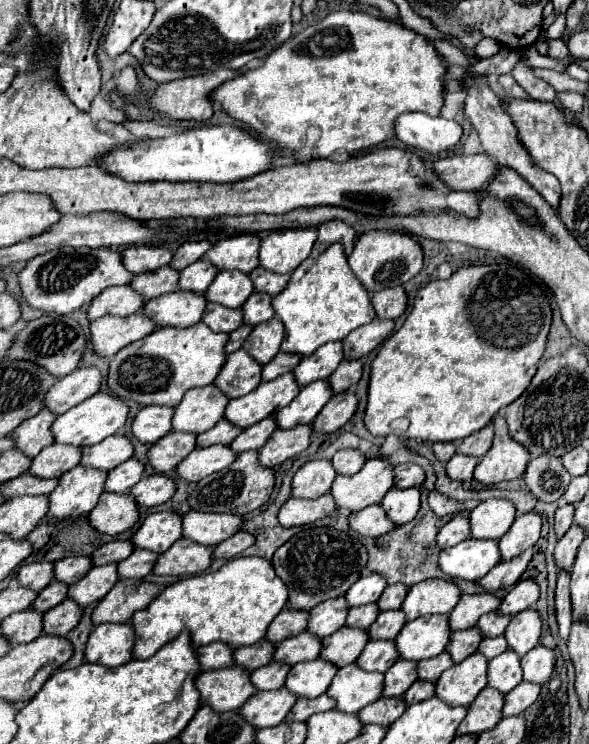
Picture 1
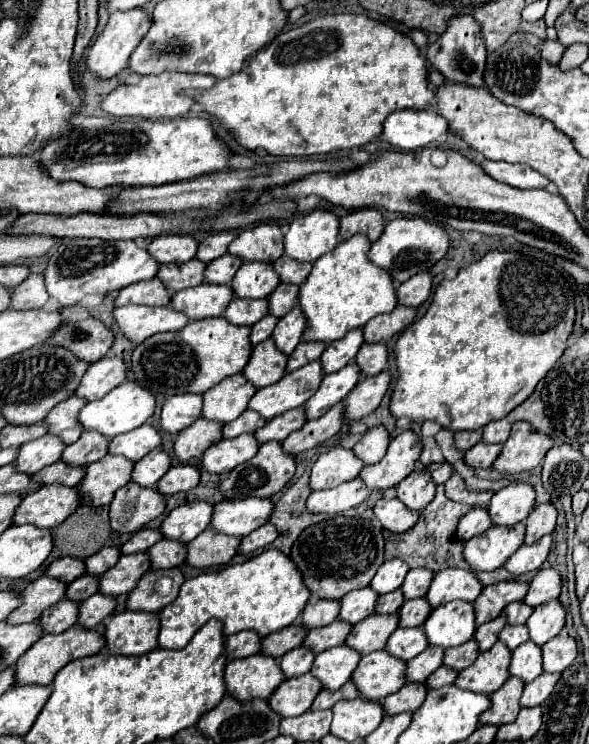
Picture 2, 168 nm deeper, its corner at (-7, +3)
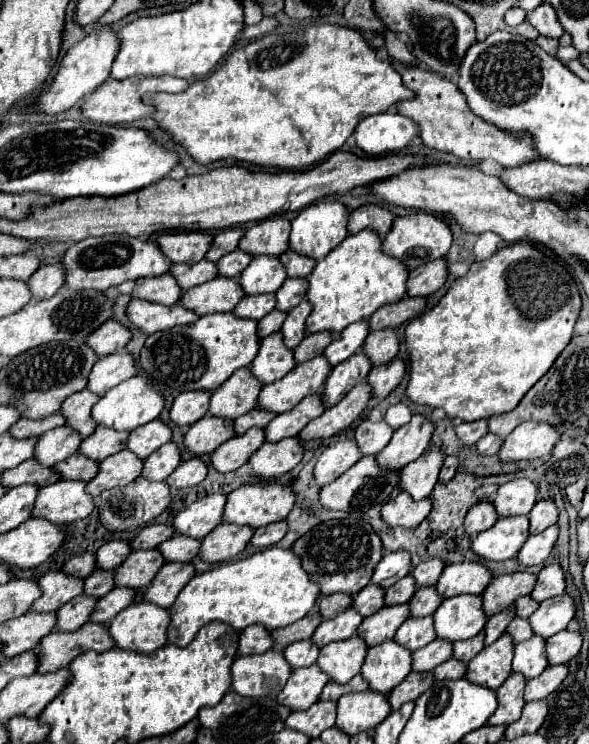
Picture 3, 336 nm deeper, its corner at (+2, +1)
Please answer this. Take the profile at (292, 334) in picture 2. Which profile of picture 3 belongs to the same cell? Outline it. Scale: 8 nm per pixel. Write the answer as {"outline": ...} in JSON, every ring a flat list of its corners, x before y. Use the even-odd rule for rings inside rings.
{"outline":[[302,301,298,307,288,311,288,317,282,325,286,347,294,349,306,337,306,317,310,315,310,311,312,311,310,301]]}

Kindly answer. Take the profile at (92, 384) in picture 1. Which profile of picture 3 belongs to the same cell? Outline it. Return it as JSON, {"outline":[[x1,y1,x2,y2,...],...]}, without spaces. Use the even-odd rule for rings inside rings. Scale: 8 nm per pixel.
{"outline":[[118,351,108,357,98,359,98,363,92,367,90,379,88,379,88,389,104,395,118,383,126,381,128,377,134,377,138,373,136,361,128,351]]}

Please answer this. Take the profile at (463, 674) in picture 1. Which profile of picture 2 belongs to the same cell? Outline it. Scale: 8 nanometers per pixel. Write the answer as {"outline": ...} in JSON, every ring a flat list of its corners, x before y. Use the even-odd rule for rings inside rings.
{"outline":[[497,641,489,651,481,653,473,665,457,675,455,685,459,685,459,689,491,695,509,679,509,661,511,651]]}

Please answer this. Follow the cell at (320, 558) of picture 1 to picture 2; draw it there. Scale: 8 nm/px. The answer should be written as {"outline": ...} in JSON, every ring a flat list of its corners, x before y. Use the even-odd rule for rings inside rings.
{"outline":[[337,515,333,519,307,527,291,547,289,557,297,565,303,583,315,597,339,599,353,589,367,587,375,571,385,561,381,527,379,523,367,519]]}

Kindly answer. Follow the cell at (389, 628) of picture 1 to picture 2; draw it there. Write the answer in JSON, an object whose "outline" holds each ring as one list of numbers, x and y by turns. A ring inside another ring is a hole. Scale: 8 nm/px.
{"outline":[[423,599,405,601,403,607,399,609,399,627,403,627,403,629,421,627,429,613,431,613,431,607,427,601,423,601]]}

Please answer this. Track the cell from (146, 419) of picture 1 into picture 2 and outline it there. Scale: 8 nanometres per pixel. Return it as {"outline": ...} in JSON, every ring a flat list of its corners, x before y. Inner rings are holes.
{"outline":[[175,395,161,407,161,429,165,433,179,433,199,419,201,395]]}

